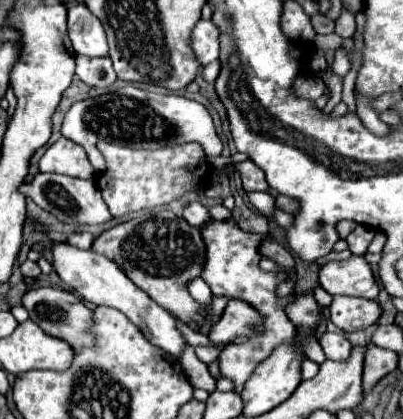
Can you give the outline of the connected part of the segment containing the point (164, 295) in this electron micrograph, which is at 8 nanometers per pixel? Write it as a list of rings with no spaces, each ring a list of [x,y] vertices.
[[[170,210],[142,214],[138,218],[132,218],[130,222],[106,230],[94,240],[92,250],[116,262],[118,268],[138,288],[142,288],[158,306],[168,310],[176,320],[180,320],[182,324],[198,324],[204,336],[212,332],[214,324],[220,320],[222,310],[228,304],[228,298],[212,296],[210,306],[202,306],[190,296],[188,282],[200,278],[202,266],[206,264],[206,246],[202,232],[192,228],[182,216],[176,216]]]

